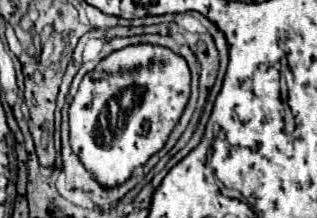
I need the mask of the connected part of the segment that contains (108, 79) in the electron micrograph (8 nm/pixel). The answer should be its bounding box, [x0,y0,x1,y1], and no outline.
[69,44,189,186]

